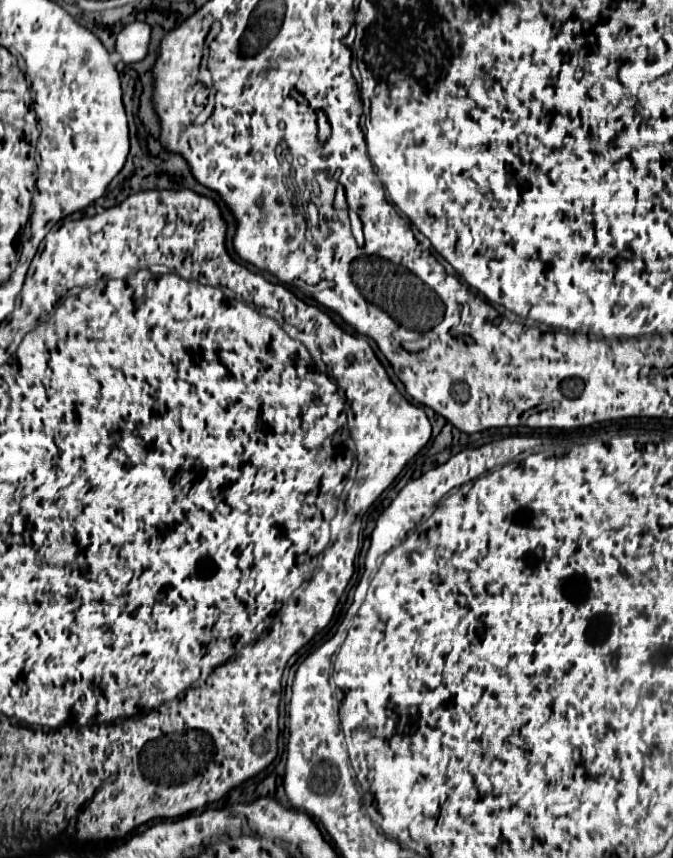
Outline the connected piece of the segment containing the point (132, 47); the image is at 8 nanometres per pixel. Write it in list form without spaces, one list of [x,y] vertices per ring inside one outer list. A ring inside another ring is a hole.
[[[131,23],[117,35],[117,53],[125,63],[143,61],[149,53],[151,41],[151,25],[147,23]]]

